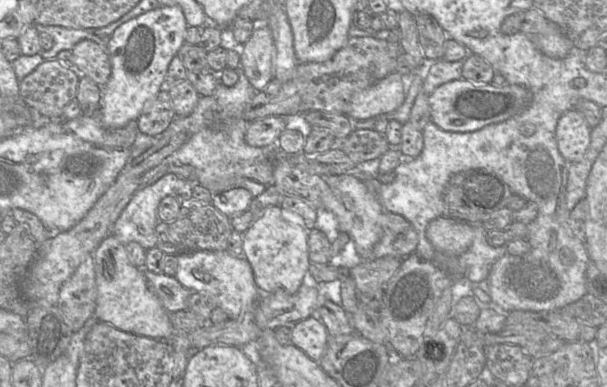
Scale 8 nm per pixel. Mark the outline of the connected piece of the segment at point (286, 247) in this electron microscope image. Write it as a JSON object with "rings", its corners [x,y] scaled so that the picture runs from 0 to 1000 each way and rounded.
{"rings":[[[443,532],[399,605],[399,659],[415,693],[418,724],[432,757],[468,747],[486,757],[499,734],[512,680],[507,661],[507,597],[501,581],[471,571],[463,532]]]}

